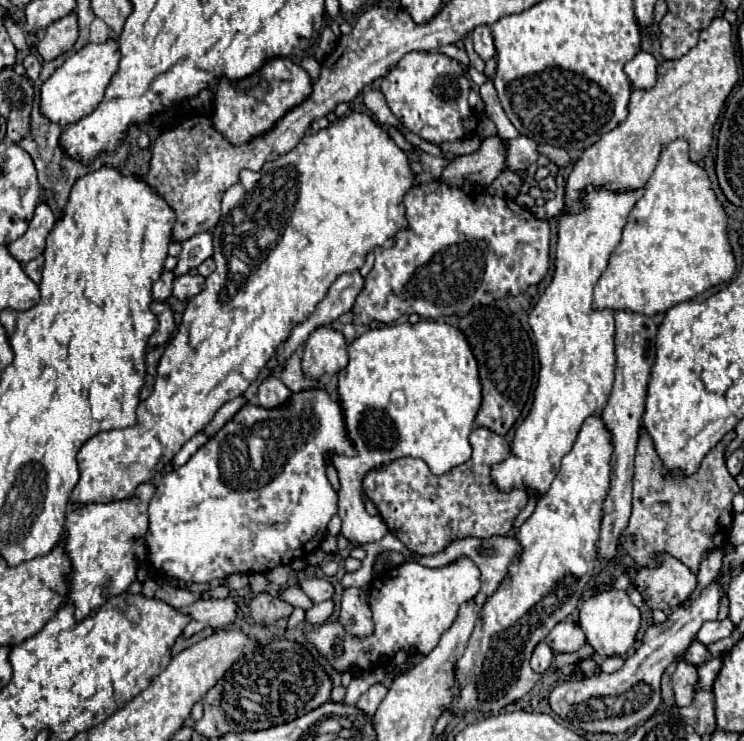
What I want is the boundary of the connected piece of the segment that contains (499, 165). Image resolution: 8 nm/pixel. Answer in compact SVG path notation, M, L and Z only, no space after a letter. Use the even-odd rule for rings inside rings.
M499 135L481 141L481 147L471 153L457 157L449 167L443 169L441 181L449 187L461 187L465 181L489 185L507 167L505 141Z

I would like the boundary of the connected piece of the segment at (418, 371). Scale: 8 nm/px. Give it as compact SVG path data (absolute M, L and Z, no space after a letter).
M421 319L419 323L411 325L411 323L393 323L393 325L387 325L387 327L379 327L379 329L367 329L363 335L359 335L351 345L349 345L349 363L347 367L343 369L343 373L339 373L339 397L341 397L341 405L343 405L343 411L345 411L345 423L347 423L347 433L351 437L351 441L355 443L359 455L357 457L341 457L341 455L335 455L333 457L333 465L339 473L339 481L341 481L341 489L339 489L339 517L343 521L343 527L341 527L341 535L353 543L353 545L365 545L365 543L375 543L379 539L383 539L383 535L389 531L385 521L383 519L375 519L371 517L367 511L365 511L365 503L361 499L361 481L363 477L377 465L385 463L385 461L395 461L395 459L401 459L401 457L419 457L423 459L429 469L433 471L433 475L441 475L445 471L449 471L451 467L455 465L461 465L465 463L469 457L471 457L471 445L469 445L469 433L471 429L475 427L475 415L479 411L479 405L481 405L481 381L479 381L479 367L477 367L477 361L473 357L473 351L465 339L465 335L453 327L453 325L447 325L447 323L439 323L439 321L429 321L429 319Z

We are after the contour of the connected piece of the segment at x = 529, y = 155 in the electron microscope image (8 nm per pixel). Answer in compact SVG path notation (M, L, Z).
M519 135L517 139L509 141L509 145L513 145L513 149L509 149L509 169L511 171L527 169L539 157L537 143L533 139L529 139L529 137Z

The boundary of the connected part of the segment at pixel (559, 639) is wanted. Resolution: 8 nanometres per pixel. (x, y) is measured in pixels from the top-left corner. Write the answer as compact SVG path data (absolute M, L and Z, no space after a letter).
M565 619L551 629L551 633L545 637L545 643L555 653L571 653L571 651L577 651L585 643L585 635L575 621Z

